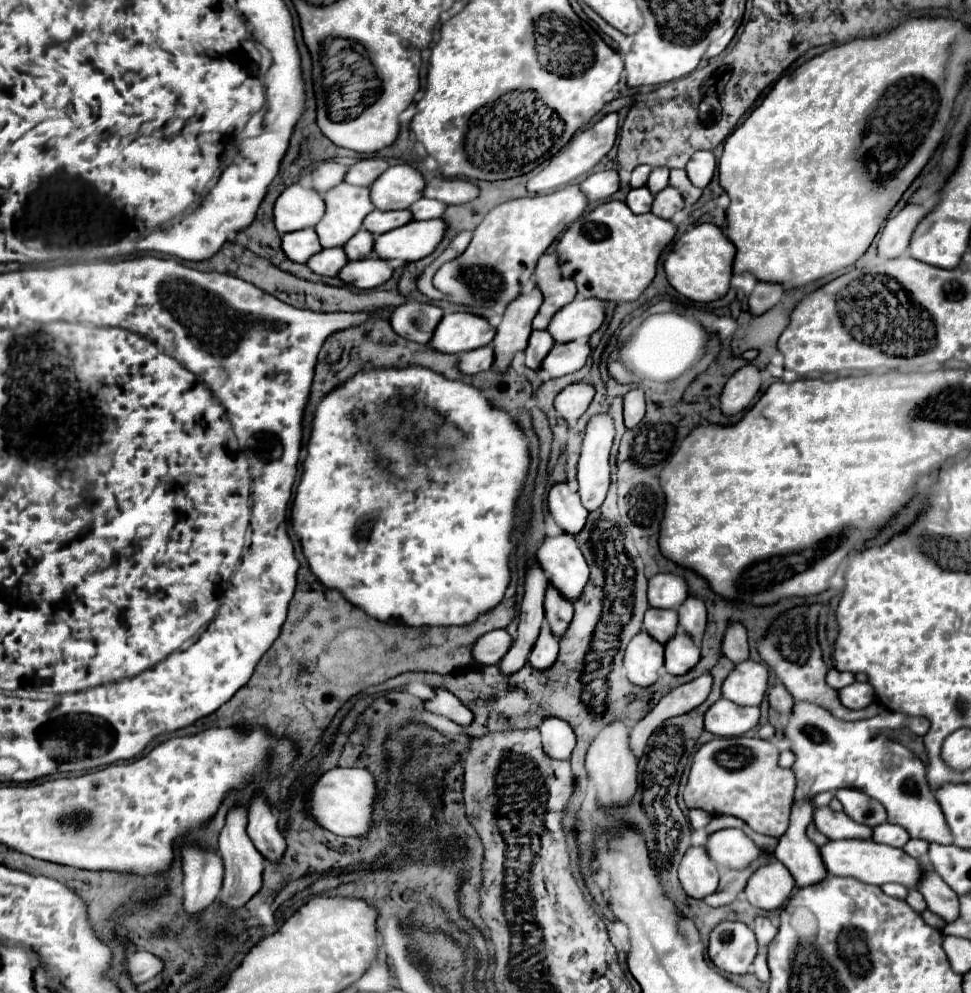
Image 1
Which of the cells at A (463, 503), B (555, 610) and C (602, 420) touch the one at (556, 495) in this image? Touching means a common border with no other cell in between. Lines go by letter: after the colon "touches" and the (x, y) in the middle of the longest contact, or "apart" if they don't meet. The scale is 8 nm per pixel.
A: apart
B: apart
C: touches (581, 501)

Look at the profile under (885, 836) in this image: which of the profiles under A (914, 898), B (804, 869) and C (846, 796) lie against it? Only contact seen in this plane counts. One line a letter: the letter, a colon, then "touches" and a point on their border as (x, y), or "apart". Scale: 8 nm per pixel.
A: apart
B: touches (900, 826)
C: touches (879, 824)

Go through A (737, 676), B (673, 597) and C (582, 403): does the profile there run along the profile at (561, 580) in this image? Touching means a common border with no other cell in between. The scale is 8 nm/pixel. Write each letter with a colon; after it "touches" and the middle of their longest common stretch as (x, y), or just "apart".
A: apart
B: apart
C: apart

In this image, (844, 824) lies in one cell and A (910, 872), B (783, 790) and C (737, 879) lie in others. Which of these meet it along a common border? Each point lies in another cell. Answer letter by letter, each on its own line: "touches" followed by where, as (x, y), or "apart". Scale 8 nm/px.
A: touches (850, 838)
B: apart
C: apart

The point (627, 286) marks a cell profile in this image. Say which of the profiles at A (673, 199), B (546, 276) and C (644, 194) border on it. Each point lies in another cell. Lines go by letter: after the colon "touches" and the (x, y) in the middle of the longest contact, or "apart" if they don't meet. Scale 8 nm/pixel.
A: touches (660, 216)
B: touches (562, 275)
C: touches (634, 212)

